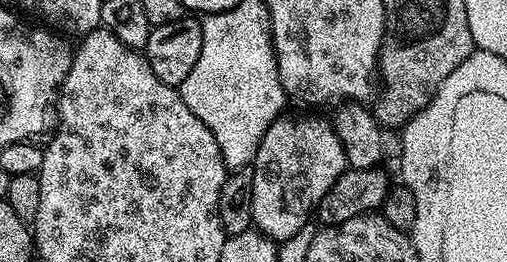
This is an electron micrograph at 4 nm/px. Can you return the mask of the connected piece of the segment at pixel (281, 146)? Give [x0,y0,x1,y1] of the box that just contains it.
[251,112,349,241]

